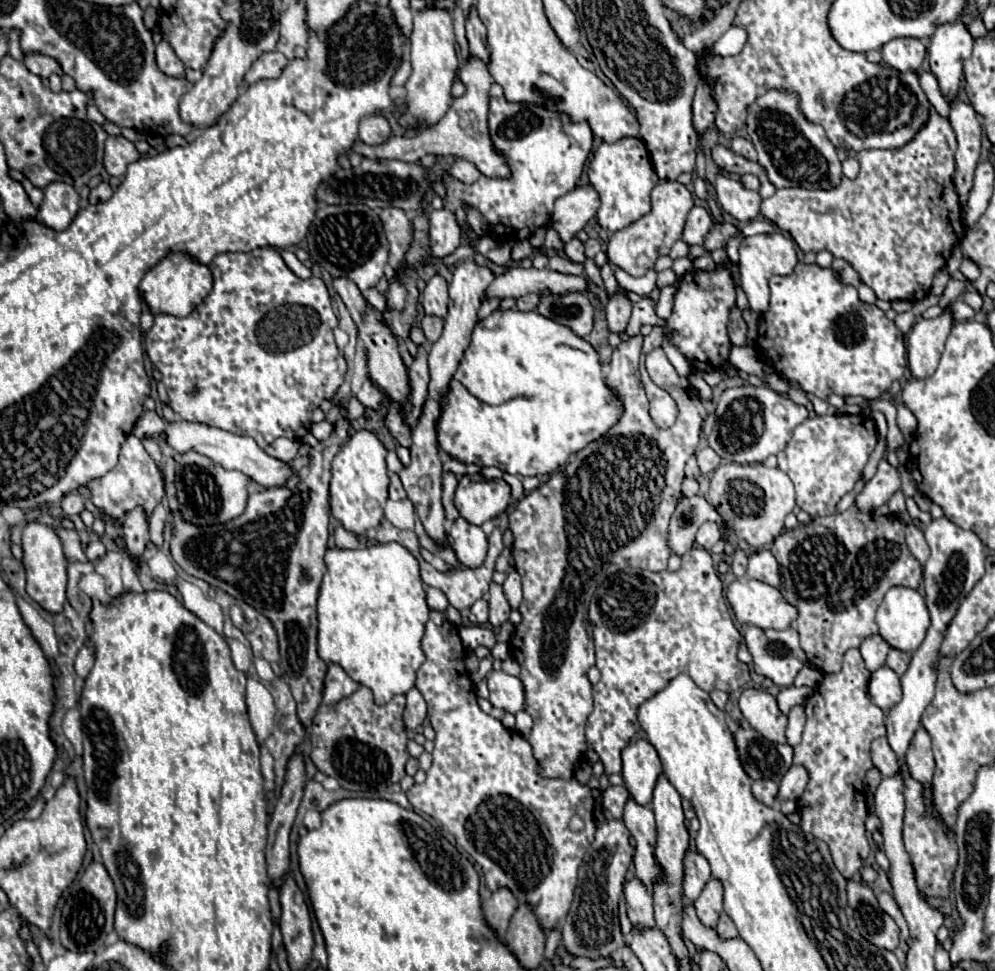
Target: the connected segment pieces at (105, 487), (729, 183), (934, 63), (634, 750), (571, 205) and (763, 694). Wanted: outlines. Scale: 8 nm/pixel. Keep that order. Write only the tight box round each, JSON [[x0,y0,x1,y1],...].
[[88,435,164,523],[714,175,762,223],[928,23,974,105],[622,739,662,805],[550,185,600,243],[738,689,788,743]]

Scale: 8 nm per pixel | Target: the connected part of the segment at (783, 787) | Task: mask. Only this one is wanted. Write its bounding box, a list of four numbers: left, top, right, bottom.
[776,767,808,801]

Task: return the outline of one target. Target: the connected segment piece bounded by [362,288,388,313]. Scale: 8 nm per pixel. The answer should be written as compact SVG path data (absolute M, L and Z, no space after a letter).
M368 289L362 292L362 295L377 311L383 313L387 311L386 305L386 295L384 293L379 293L377 289Z

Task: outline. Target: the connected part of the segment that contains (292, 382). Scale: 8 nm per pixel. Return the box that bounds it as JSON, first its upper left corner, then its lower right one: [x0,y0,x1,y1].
[144,247,346,449]

